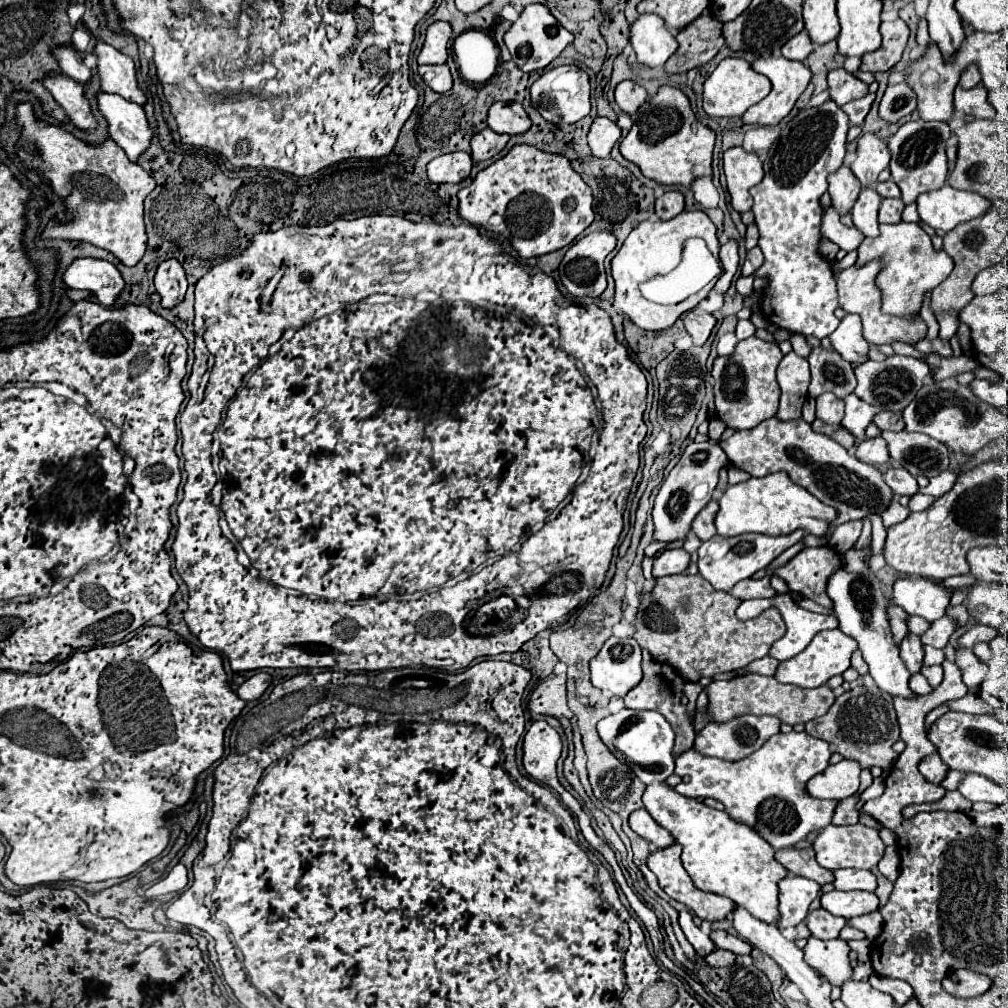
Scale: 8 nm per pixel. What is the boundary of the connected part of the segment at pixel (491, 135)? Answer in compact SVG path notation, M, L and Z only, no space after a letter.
M490 128L474 134L472 142L470 142L472 160L490 160L490 158L494 158L496 154L502 152L502 148L508 144L508 140L510 140L510 136L506 136L506 134L498 136Z

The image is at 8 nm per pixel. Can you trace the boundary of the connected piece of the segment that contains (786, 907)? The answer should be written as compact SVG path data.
M786 876L778 882L780 894L780 928L798 926L812 904L814 898L820 894L820 884L814 880L806 880L800 876Z

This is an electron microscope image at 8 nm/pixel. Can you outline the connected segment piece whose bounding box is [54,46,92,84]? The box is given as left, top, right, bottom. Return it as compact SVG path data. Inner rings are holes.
M56 46L56 48L54 48L54 56L56 56L56 60L60 62L60 70L62 70L66 76L70 76L72 80L76 80L76 82L80 82L80 84L90 82L92 72L90 72L90 68L82 62L82 56L80 56L74 48Z

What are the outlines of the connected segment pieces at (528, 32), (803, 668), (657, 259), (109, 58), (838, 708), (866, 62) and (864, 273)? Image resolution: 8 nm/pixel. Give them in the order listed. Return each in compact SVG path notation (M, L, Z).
M542 4L526 6L524 12L520 14L520 18L512 24L512 28L504 36L504 42L512 54L512 60L524 72L536 72L536 70L546 68L554 58L558 58L562 54L562 50L568 44L572 44L572 40L574 40L574 36L570 32L566 32L566 28L562 28L558 24L558 20L554 20L554 16Z
M838 628L818 632L818 636L814 636L814 640L810 642L810 646L804 652L800 652L792 660L786 660L778 666L776 680L782 682L782 684L794 684L794 686L800 686L800 688L822 686L822 684L828 682L828 678L842 674L844 670L850 668L850 656L852 656L854 650L856 650L856 640L846 636Z
M696 210L696 212L682 212L678 214L676 218L670 218L670 220L646 220L646 222L640 222L632 232L630 236L626 238L626 242L622 244L622 248L618 250L618 254L614 256L612 260L612 276L614 276L614 282L616 282L616 294L614 294L614 302L618 304L618 308L630 316L630 320L640 326L642 330L666 330L670 328L684 312L692 310L700 300L704 300L708 296L708 292L712 290L714 282L710 282L702 292L694 294L690 298L690 304L688 302L678 302L678 304L672 304L672 306L664 306L664 304L654 304L646 298L642 298L642 294L638 292L638 284L648 280L650 276L656 276L656 274L666 274L670 272L678 262L680 262L680 252L682 252L682 242L692 238L692 236L698 236L702 238L710 252L714 256L718 256L718 238L716 238L716 226L712 224L712 220Z
M98 40L94 54L98 58L98 74L102 90L108 94L118 94L138 106L146 104L146 92L138 86L134 60L116 48Z
M854 686L852 690L838 696L832 708L824 716L814 720L812 734L828 742L832 746L832 752L842 754L846 760L856 760L858 764L862 764L862 768L880 766L886 770L898 758L898 754L892 750L892 744L900 738L892 696L876 686Z
M904 20L882 22L882 46L866 56L862 56L862 72L888 72L896 62L900 62L906 48L910 30Z
M870 260L870 264L854 264L842 274L838 274L838 296L840 296L840 308L844 312L854 312L862 318L864 324L864 338L872 346L880 344L892 344L892 342L904 342L904 344L916 344L926 338L928 326L918 316L914 320L902 320L900 316L886 316L882 314L882 292L878 292L878 286L874 286L874 280L878 276L878 260Z

